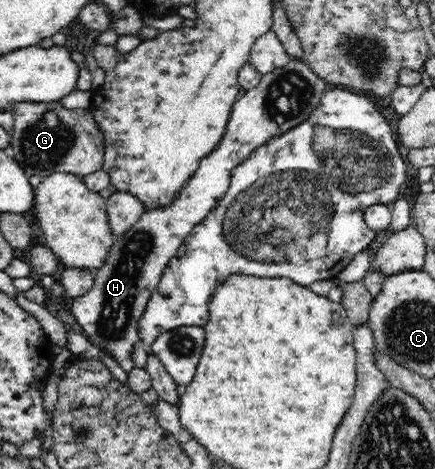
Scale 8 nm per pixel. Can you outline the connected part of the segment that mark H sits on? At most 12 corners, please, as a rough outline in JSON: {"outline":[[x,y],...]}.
{"outline":[[300,59],[233,104],[218,146],[164,209],[115,238],[71,315],[130,372],[139,320],[232,169],[311,116]]}

